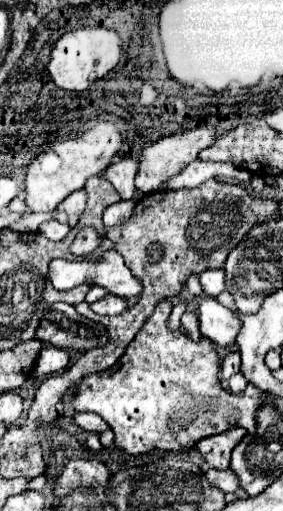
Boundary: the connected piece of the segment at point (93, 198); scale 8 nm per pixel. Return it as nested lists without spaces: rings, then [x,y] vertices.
[[[90,177],[84,185],[84,189],[88,193],[88,203],[86,203],[84,215],[80,219],[80,227],[94,227],[100,233],[100,245],[90,255],[86,255],[84,259],[96,261],[96,257],[100,257],[100,253],[104,253],[104,249],[114,249],[110,239],[106,239],[106,227],[102,225],[102,211],[108,205],[118,203],[120,195],[102,177]]]

